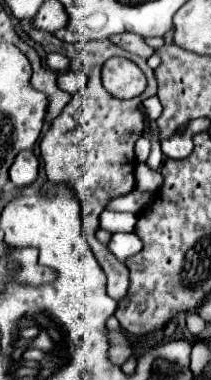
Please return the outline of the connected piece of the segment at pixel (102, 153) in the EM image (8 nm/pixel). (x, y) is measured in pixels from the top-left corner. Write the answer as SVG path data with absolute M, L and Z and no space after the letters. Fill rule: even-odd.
M25 19L23 27L31 35L31 39L37 41L47 53L61 51L65 57L69 57L69 61L71 61L69 71L77 71L87 77L87 85L79 93L73 95L69 105L59 113L59 117L55 117L49 131L41 139L41 159L43 159L43 167L45 167L45 173L49 179L47 185L41 189L41 193L47 193L51 183L57 183L57 181L65 181L71 187L75 187L75 191L81 199L81 207L83 207L81 209L83 237L91 245L97 263L101 265L101 269L107 275L107 295L113 297L115 301L121 301L129 289L129 269L125 265L119 265L119 261L115 261L115 257L111 257L111 253L107 253L107 247L95 239L95 229L99 229L99 215L105 209L105 203L113 197L127 195L135 187L133 145L143 135L143 129L145 129L145 121L143 121L145 115L141 111L141 103L143 103L143 99L155 95L155 91L157 91L157 81L153 77L153 69L147 65L147 59L127 53L111 41L65 43L65 41L59 41L57 37L53 37L53 33L31 29L31 19ZM115 55L127 57L133 63L137 63L137 67L141 67L141 71L147 77L147 89L141 95L137 95L135 99L129 99L129 101L115 99L101 85L101 67L109 57L115 57Z

